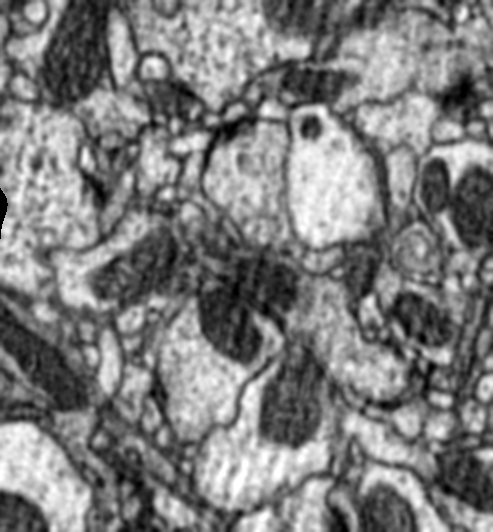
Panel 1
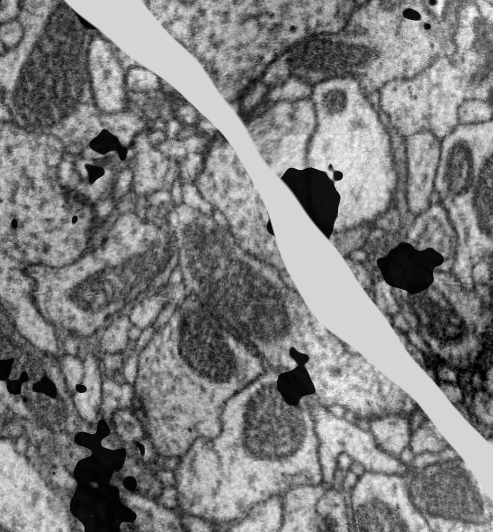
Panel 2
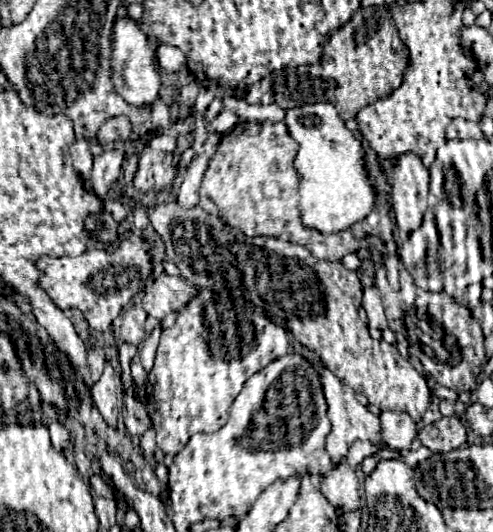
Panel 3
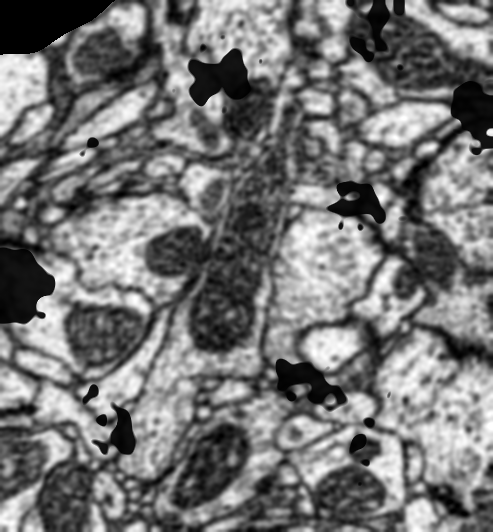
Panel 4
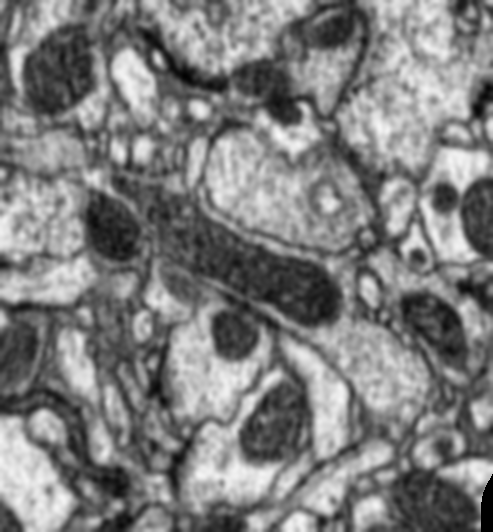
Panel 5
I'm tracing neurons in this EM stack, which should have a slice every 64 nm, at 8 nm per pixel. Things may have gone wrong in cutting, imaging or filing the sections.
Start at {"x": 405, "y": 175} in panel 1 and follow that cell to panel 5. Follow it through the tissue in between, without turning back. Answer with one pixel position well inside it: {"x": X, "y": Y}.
{"x": 398, "y": 201}

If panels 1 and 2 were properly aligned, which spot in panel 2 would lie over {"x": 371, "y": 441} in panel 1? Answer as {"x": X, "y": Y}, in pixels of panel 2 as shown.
{"x": 360, "y": 451}

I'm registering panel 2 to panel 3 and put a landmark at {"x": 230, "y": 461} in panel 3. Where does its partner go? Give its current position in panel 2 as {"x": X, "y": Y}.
{"x": 232, "y": 466}

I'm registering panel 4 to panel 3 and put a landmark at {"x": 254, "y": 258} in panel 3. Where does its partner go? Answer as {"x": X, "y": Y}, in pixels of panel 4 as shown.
{"x": 247, "y": 271}

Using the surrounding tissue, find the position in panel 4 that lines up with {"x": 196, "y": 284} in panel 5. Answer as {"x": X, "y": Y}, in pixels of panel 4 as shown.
{"x": 216, "y": 210}

